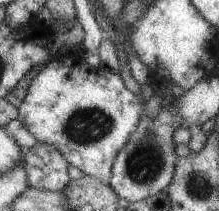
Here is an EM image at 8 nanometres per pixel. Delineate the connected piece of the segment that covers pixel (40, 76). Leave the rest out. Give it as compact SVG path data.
M74 49L67 55L50 59L31 81L25 98L19 104L16 124L27 127L38 142L51 144L65 156L69 164L76 166L87 176L99 178L101 182L108 184L115 156L124 144L127 144L131 132L137 128L141 116L145 113L145 101L127 88L117 71L103 65L89 65L86 54L86 51Z

